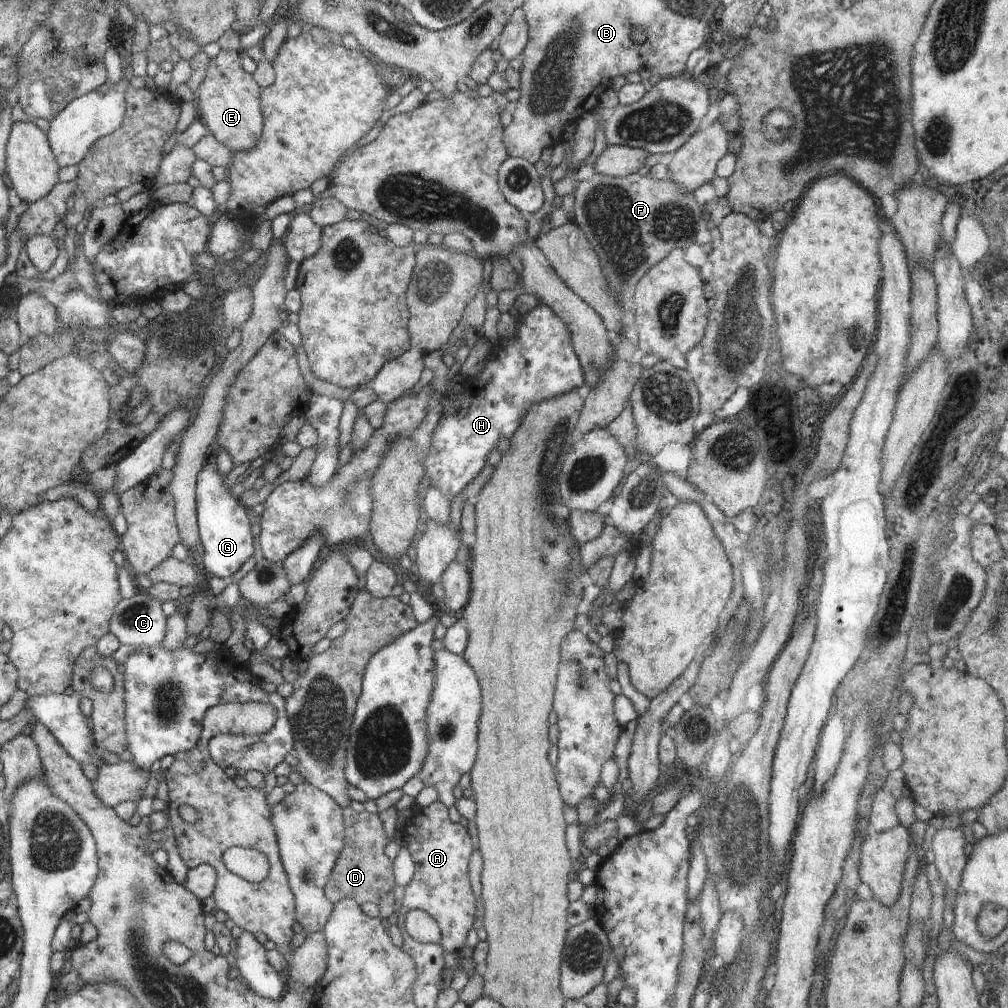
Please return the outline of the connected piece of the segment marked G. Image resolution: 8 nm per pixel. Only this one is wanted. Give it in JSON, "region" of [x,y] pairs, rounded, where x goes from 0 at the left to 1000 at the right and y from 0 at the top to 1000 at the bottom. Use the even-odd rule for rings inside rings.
{"region":[[[212,446],[205,452],[194,475],[194,508],[197,524],[197,538],[202,543],[200,552],[206,571],[216,571],[223,575],[238,565],[238,562],[252,550],[254,539],[248,529],[248,517],[244,513],[244,503],[230,491],[224,481],[225,471],[216,469]]]}

